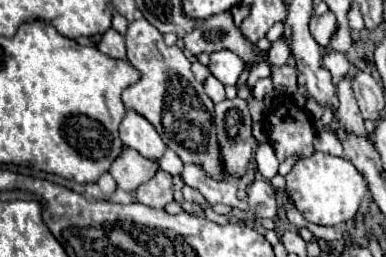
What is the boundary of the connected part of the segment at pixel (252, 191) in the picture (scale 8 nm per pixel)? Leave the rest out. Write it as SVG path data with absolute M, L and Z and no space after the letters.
M255 179L247 189L247 203L249 211L255 217L273 219L277 213L277 191L271 187L269 181Z

